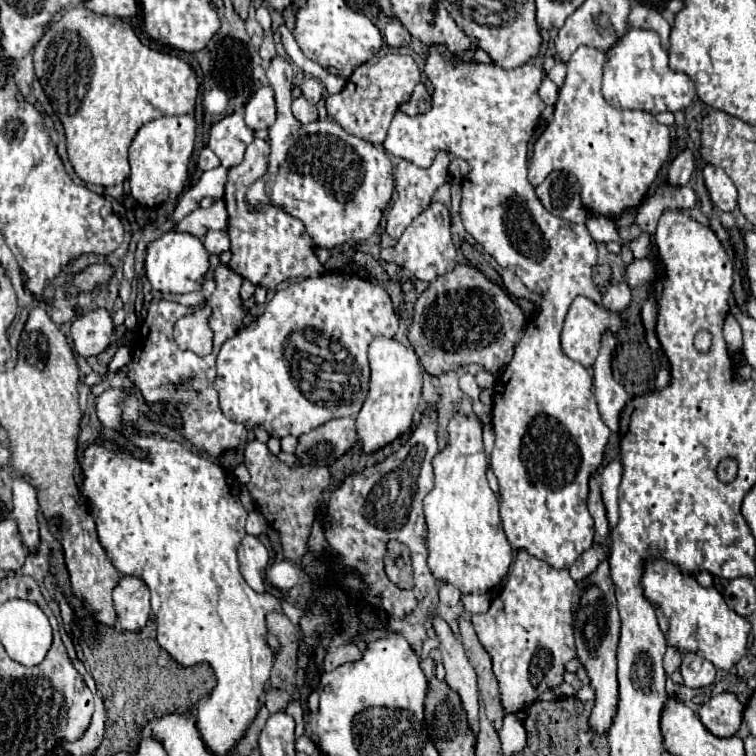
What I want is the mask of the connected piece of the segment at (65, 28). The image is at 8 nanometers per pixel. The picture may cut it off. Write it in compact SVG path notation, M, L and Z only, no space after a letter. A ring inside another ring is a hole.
M86 7L68 9L56 23L50 25L34 47L34 71L52 103L54 113L64 125L68 159L76 175L86 183L102 187L124 183L130 175L128 147L144 123L164 115L188 115L195 110L198 97L197 75L188 63L146 47L136 37L130 23L118 17L96 15Z

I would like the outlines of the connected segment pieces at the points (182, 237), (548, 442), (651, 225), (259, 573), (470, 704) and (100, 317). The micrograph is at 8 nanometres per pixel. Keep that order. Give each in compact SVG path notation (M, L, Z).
M168 231L154 239L146 247L144 255L144 269L146 277L152 285L152 289L160 293L190 293L200 287L200 279L208 271L208 253L202 245L202 241L190 233L180 233L180 231Z
M430 47L428 49L428 59L426 59L426 75L428 79L432 81L432 109L424 115L416 115L416 117L408 117L406 113L398 111L390 123L390 129L388 129L388 147L386 147L386 139L384 139L384 149L388 149L390 155L394 157L400 157L400 159L406 159L406 161L412 161L414 165L419 167L428 168L432 164L430 159L434 158L436 151L448 151L452 157L462 157L470 163L472 171L466 175L464 183L462 183L462 205L460 205L459 215L462 217L462 223L466 227L466 231L484 247L486 253L490 253L496 263L500 267L504 267L504 263L508 263L506 267L512 267L514 273L522 279L522 283L538 293L542 297L540 301L540 313L538 317L535 317L532 322L527 325L520 343L516 345L514 349L514 357L512 361L508 363L506 371L502 373L500 377L500 385L502 385L502 397L494 397L494 407L492 407L492 425L494 425L494 433L496 433L496 443L494 443L494 451L490 455L490 467L500 483L500 517L502 517L502 525L504 525L504 533L508 537L508 543L512 545L512 549L524 549L528 551L530 555L550 563L552 567L556 569L566 569L570 567L586 549L592 547L592 537L594 537L594 521L586 509L586 497L588 497L588 477L600 467L602 463L602 457L604 457L604 447L608 443L608 435L610 435L610 429L602 423L600 419L600 413L598 413L598 407L596 407L596 399L594 399L594 393L590 391L592 389L592 377L588 375L588 371L578 363L578 361L572 361L570 357L566 357L560 349L560 331L562 331L562 323L564 323L564 317L566 317L566 311L570 307L570 303L574 301L574 297L578 295L590 295L590 299L606 309L612 309L612 311L624 311L630 303L630 287L626 285L626 281L620 281L620 283L608 283L604 291L600 291L600 287L594 283L594 265L596 265L596 259L598 259L598 251L596 251L596 241L590 237L590 231L586 229L586 225L576 225L576 223L570 223L570 221L564 221L556 215L552 215L550 211L546 211L542 207L542 203L538 201L538 197L534 195L534 187L528 183L528 143L532 139L532 133L534 133L534 127L538 123L538 117L540 113L544 111L544 103L542 99L538 97L538 87L542 83L542 71L536 67L536 65L522 65L522 67L516 67L516 69L500 69L496 65L466 65L462 61L452 61L454 57L446 51L446 47Z
M662 181L652 195L638 207L634 223L648 235L654 235L656 223L666 209L690 209L696 203L696 193L684 185L676 187L668 181Z
M246 535L238 547L238 561L240 573L246 579L246 583L256 593L266 593L264 573L270 563L270 551L264 547L264 543L254 535Z
M432 617L432 625L436 629L438 641L440 641L440 653L442 653L442 663L446 669L446 683L450 689L454 689L460 695L462 709L466 711L468 725L478 737L478 687L476 687L476 671L470 665L462 643L452 635L450 627L438 619Z
M94 309L72 321L72 339L74 349L82 357L100 355L114 335L114 325L106 309Z

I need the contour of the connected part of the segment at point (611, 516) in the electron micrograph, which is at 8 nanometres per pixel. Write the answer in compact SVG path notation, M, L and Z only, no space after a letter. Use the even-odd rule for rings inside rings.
M610 461L602 471L602 487L600 487L610 527L614 527L618 521L618 485L620 485L620 479L622 479L620 461Z

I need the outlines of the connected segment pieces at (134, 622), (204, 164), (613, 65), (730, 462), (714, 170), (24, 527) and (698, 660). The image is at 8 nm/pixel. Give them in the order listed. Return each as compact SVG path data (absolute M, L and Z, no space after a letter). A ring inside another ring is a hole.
M122 577L112 591L112 599L124 631L142 631L150 617L148 587L136 577Z
M204 147L202 151L200 151L200 157L198 157L198 167L200 169L214 169L214 167L218 167L220 165L220 161L218 161L218 157L214 155L214 151L210 149L210 147Z
M630 27L626 35L606 51L608 63L604 67L602 95L604 99L622 109L644 109L652 115L662 111L682 111L696 97L694 81L684 73L674 73L668 67L668 53L660 47L660 39L654 31Z
M728 457L726 461L722 461L722 463L718 465L718 479L720 479L722 483L734 481L736 475L738 475L738 463L734 461L734 457Z
M706 165L702 175L704 175L706 189L710 191L712 203L714 203L720 211L730 213L730 211L736 207L736 197L738 197L732 179L724 173L722 167L716 167L716 165Z
M14 477L12 479L12 491L14 491L14 519L18 523L20 535L24 545L30 551L38 549L38 521L36 521L36 513L38 513L38 501L36 501L36 489L24 481L22 477Z
M688 653L682 659L682 667L680 667L684 685L690 689L700 689L700 687L708 687L714 683L714 665L710 661L706 661L704 657L698 657L696 653Z

